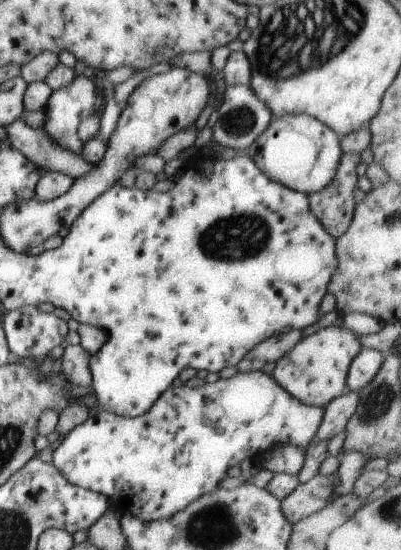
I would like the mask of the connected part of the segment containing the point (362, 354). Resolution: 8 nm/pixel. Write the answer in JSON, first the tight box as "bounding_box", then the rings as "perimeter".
{"bounding_box":[347,348,384,391],"perimeter":[[[361,348],[351,362],[347,375],[347,385],[351,390],[359,391],[364,385],[371,383],[375,374],[383,365],[384,355],[373,348]]]}

